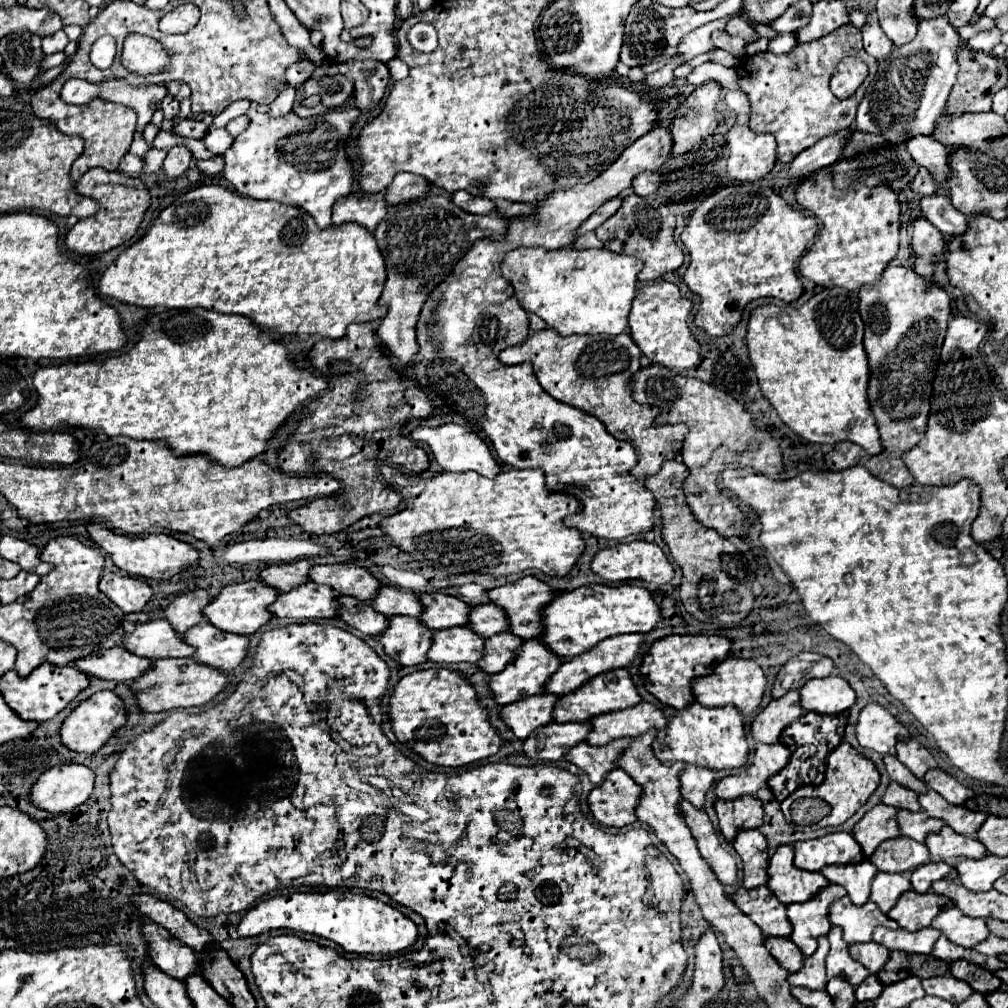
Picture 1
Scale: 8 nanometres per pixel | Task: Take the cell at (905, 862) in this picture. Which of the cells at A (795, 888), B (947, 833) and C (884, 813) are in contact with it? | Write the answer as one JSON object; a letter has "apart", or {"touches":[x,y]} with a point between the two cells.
{"A":"apart","B":{"touches":[928,850]},"C":{"touches":[882,842]}}

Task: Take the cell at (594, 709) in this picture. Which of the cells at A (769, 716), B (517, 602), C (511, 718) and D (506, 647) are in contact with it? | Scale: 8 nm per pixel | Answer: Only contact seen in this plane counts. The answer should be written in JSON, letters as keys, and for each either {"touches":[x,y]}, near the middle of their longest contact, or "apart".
{"A":"apart","B":"apart","C":{"touches":[553,708]},"D":"apart"}

